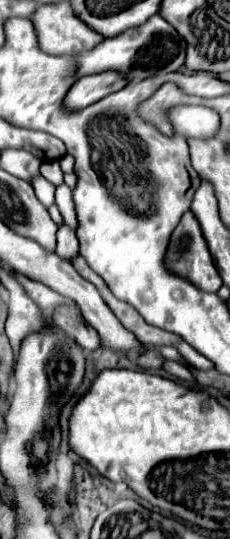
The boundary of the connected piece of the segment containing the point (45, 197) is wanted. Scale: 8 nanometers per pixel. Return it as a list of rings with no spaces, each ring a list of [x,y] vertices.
[[[41,174],[31,180],[31,186],[35,188],[35,194],[43,206],[49,208],[55,202],[55,186],[49,180],[45,180]]]

